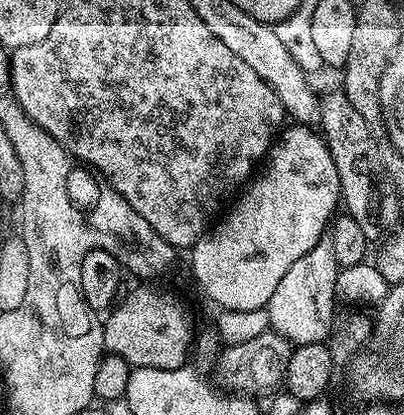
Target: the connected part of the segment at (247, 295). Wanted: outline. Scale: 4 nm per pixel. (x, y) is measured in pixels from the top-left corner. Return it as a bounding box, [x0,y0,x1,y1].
[190,125,340,311]

